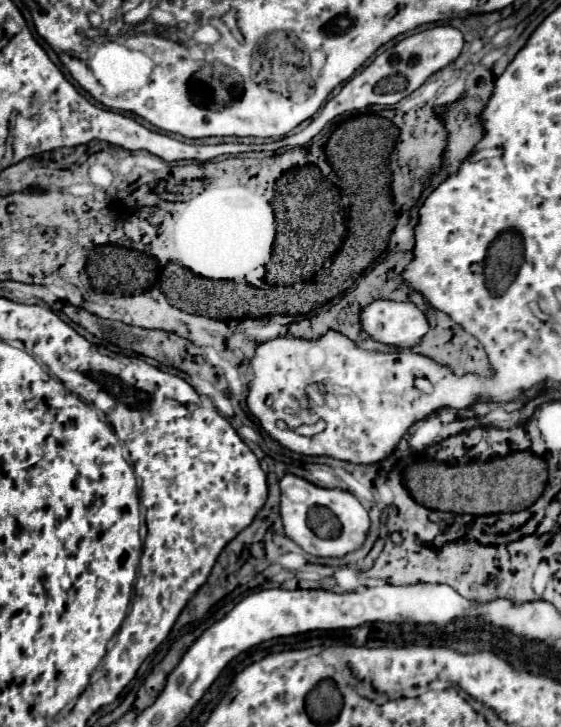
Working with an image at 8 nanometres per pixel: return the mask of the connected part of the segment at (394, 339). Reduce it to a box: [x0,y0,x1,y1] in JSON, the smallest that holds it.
[360,300,428,348]

